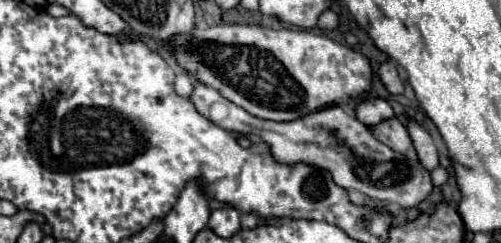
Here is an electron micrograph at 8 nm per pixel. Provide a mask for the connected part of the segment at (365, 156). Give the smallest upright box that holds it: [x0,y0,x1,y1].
[190,83,432,207]

